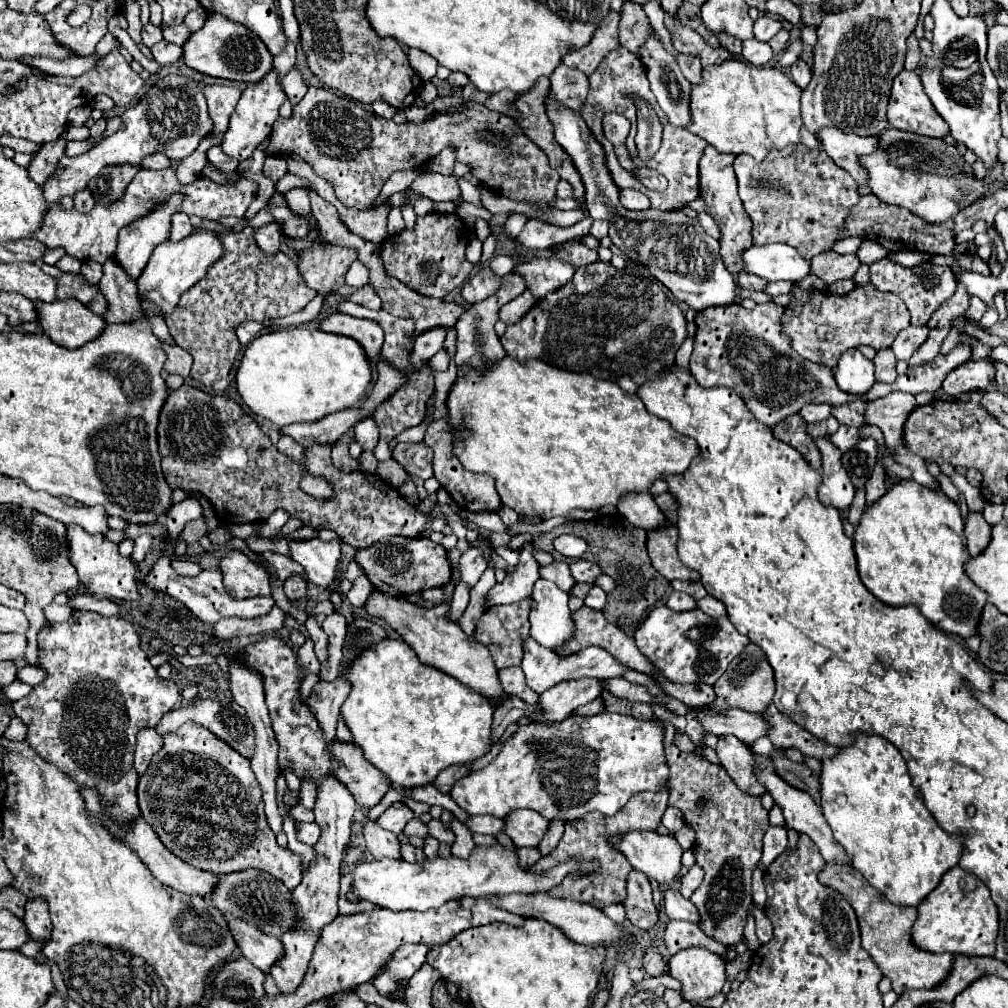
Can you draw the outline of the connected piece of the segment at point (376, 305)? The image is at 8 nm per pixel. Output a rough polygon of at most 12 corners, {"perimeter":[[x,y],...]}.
{"perimeter":[[371,286],[359,288],[349,300],[373,308],[381,308],[381,298]]}

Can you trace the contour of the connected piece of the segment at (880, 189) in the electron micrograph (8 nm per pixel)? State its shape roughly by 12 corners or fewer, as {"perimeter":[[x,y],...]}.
{"perimeter":[[895,128],[869,188],[943,224],[985,196],[961,152]]}

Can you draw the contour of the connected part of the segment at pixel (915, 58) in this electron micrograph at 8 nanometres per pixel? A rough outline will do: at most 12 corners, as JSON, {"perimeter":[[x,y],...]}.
{"perimeter":[[915,34],[907,38],[905,68],[917,70],[921,66],[921,48]]}

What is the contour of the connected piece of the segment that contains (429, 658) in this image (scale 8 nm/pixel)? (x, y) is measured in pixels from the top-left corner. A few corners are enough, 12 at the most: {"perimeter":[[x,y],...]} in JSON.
{"perimeter":[[373,594],[369,616],[387,620],[423,664],[501,700],[491,652],[433,608]]}

